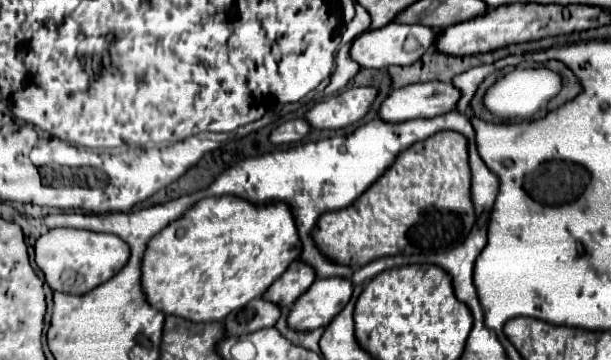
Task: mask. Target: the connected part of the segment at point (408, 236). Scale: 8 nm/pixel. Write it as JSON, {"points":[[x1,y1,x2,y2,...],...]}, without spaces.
{"points":[[441,131,421,143,401,151,393,165,349,207,323,213,313,229,313,241,317,249,339,265,367,265,377,257,391,255,419,255,419,253,443,253,465,241,475,223,475,211,471,205,471,171,467,155,467,139,455,131]]}

